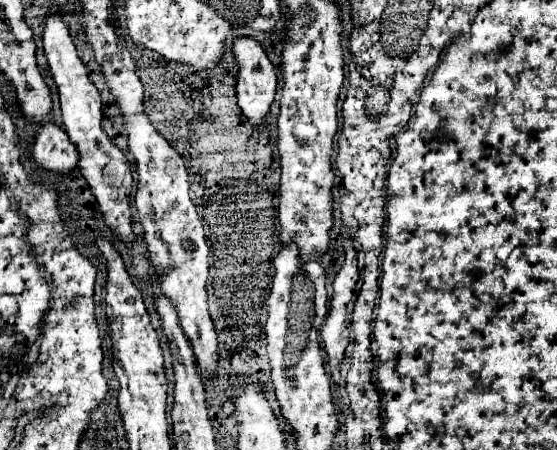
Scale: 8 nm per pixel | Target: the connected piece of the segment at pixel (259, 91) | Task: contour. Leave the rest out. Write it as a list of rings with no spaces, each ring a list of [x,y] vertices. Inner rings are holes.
[[[238,38],[234,42],[234,58],[240,64],[238,84],[236,84],[238,106],[242,108],[242,114],[250,120],[250,124],[260,126],[260,124],[264,124],[264,120],[266,120],[266,116],[270,112],[270,106],[274,102],[274,94],[276,94],[276,86],[278,86],[276,70],[272,66],[272,62],[268,60],[264,48],[252,38]]]

